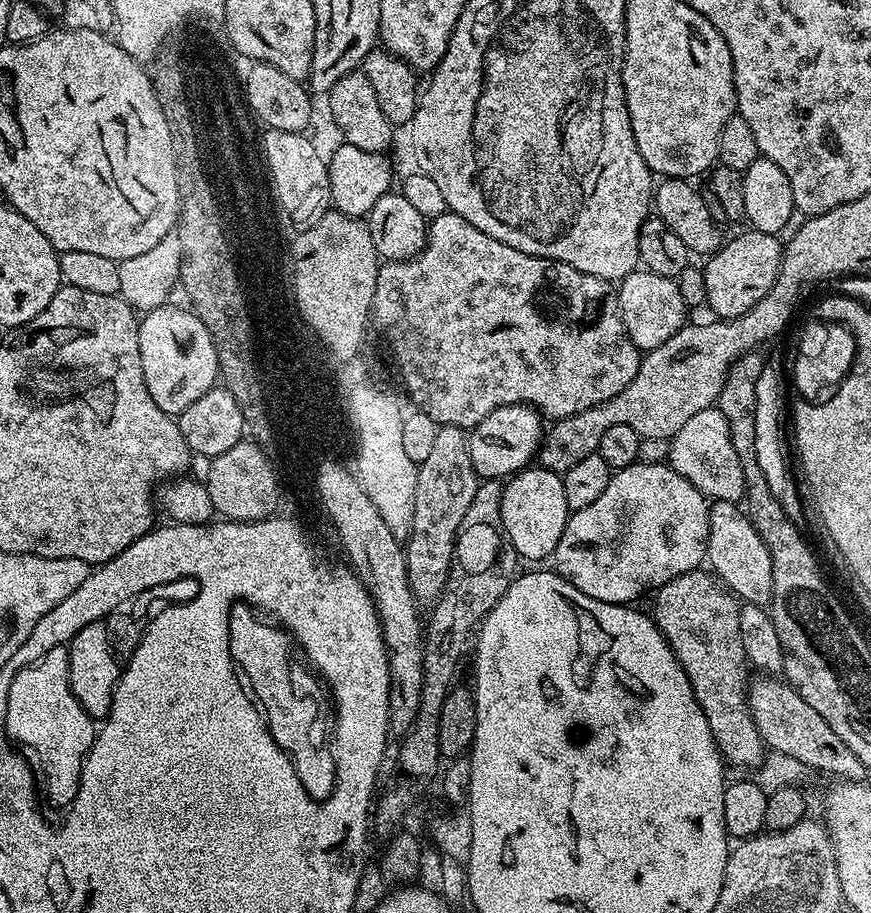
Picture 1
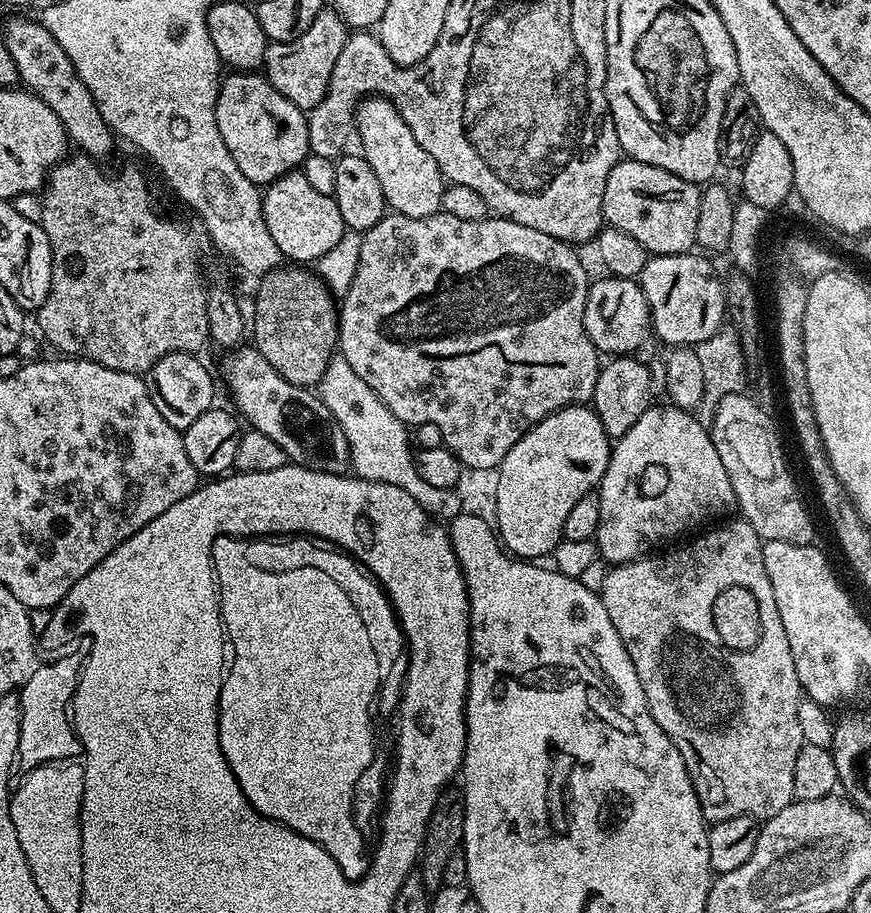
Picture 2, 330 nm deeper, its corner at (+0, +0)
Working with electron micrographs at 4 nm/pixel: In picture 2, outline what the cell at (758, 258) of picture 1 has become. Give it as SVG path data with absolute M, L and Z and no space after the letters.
M683 252L680 256L678 254L670 254L669 256L652 256L647 262L646 266L641 270L638 277L638 283L642 291L646 294L646 302L650 306L650 314L652 315L652 332L661 340L662 343L668 344L667 346L677 345L691 345L702 342L706 338L710 338L717 330L719 330L726 320L726 301L724 298L724 286L721 277L716 277L716 272L712 269L712 264L708 260L709 257L704 254L693 254L692 252Z

